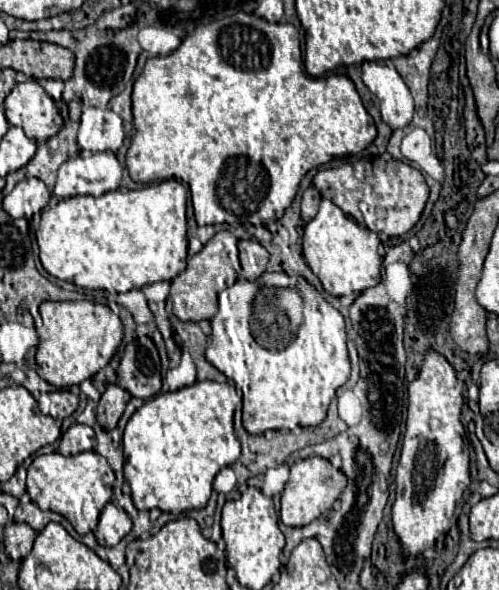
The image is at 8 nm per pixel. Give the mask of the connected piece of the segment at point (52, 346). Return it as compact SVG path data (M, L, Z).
M44 301L40 315L48 339L38 343L38 375L56 387L72 387L104 369L122 341L122 323L108 305L92 301Z

